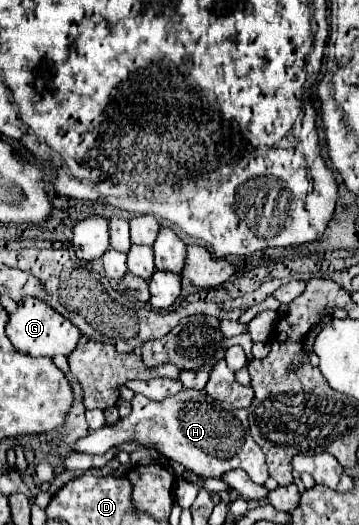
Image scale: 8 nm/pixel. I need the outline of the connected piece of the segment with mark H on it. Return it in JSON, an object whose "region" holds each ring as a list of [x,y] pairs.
{"region":[[[181,391],[165,401],[151,401],[145,395],[135,395],[133,411],[129,417],[119,419],[115,427],[105,425],[99,431],[91,431],[85,439],[73,443],[73,449],[79,453],[93,453],[103,455],[113,445],[123,445],[125,441],[135,441],[143,445],[155,445],[161,455],[171,461],[181,463],[185,469],[221,479],[231,469],[245,469],[247,475],[257,483],[265,485],[267,481],[267,467],[263,459],[261,447],[249,435],[247,423],[247,409],[225,409],[223,403],[203,397],[203,391]]]}

